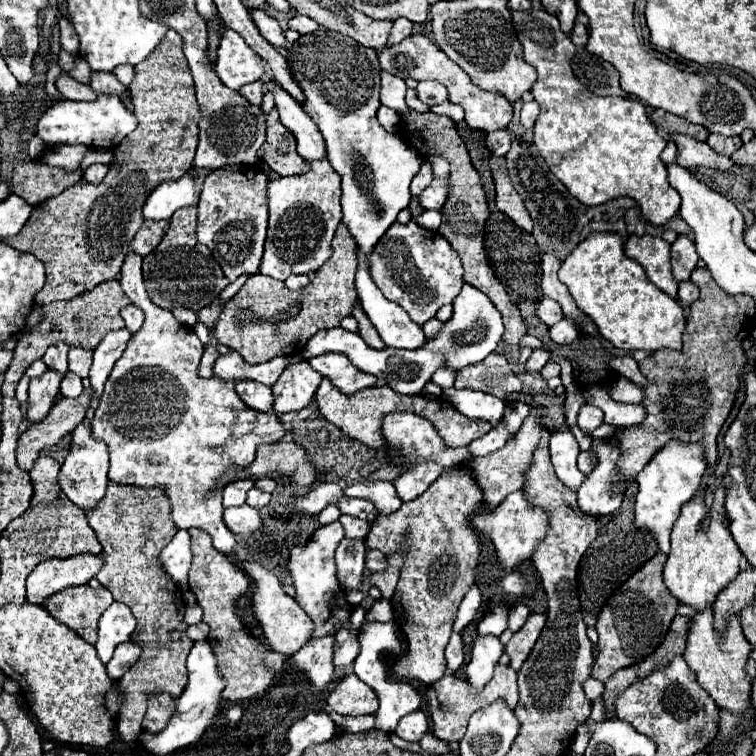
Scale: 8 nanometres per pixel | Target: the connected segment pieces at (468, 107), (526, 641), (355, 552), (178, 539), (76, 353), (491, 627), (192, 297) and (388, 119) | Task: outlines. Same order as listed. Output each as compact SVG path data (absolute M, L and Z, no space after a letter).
M416 33L416 35L406 37L402 43L394 45L394 47L378 49L378 61L380 61L380 67L386 73L392 73L396 77L416 79L416 81L434 79L434 81L440 81L442 85L446 85L450 101L460 103L464 107L466 123L472 129L480 129L480 131L490 133L490 131L496 131L496 129L504 129L512 119L512 105L500 93L482 91L480 87L476 87L470 81L470 77L452 59L448 59L444 55L444 51L440 51L426 35Z
M532 613L532 615L528 617L528 621L524 623L524 627L522 627L520 631L516 631L516 633L512 635L512 639L506 643L504 651L510 655L510 667L512 667L514 671L518 671L520 665L526 661L526 657L528 657L528 653L532 651L532 647L534 647L538 635L540 635L544 623L546 623L546 615L536 615L536 613Z
M342 539L336 549L336 567L338 567L338 581L344 591L356 591L362 587L364 581L364 553L366 545L358 539Z
M178 529L178 533L174 535L174 539L160 551L158 559L160 559L162 571L166 571L166 575L170 575L170 579L180 589L186 591L188 589L186 575L188 575L190 563L192 563L190 535L188 535L188 531L186 529Z
M72 347L70 349L70 371L78 377L86 379L92 365L92 351L86 347Z
M496 605L478 625L478 633L486 635L500 635L508 627L508 607L506 605Z
M186 207L178 209L170 219L170 229L160 241L160 245L144 257L144 263L148 265L148 295L152 303L156 303L162 309L168 309L174 313L174 317L182 325L194 325L198 319L198 311L212 303L218 293L230 283L222 269L218 267L214 255L206 245L198 243L194 231L196 231L196 209Z
M380 105L380 109L378 109L378 121L380 121L380 125L386 131L396 131L396 125L398 125L400 117L398 117L398 113L394 109L390 109L386 105Z

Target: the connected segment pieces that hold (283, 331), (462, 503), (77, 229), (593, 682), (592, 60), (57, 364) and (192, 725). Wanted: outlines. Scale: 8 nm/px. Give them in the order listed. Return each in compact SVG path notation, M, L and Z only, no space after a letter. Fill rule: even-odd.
M340 223L332 241L332 257L316 271L314 279L302 291L288 291L282 281L256 273L222 307L216 323L216 337L222 345L238 351L248 363L264 363L278 355L294 355L304 349L308 339L320 329L338 327L352 309L360 305L354 275L358 269L358 245Z
M468 471L438 477L418 499L402 503L396 513L378 515L366 537L366 545L384 555L406 543L408 557L400 571L400 581L392 597L394 623L408 637L408 653L394 665L398 679L418 679L426 685L438 681L446 671L444 649L448 645L458 605L474 583L474 567L480 557L478 533L470 527L470 517L482 503L480 487Z
M170 29L164 35L162 43L142 63L138 63L134 71L136 71L136 77L128 89L132 95L138 127L134 133L122 139L122 143L114 149L114 161L104 181L98 185L80 181L68 187L66 191L62 191L60 195L34 205L32 215L22 227L22 231L6 239L6 243L14 249L34 253L46 267L46 285L36 293L34 297L36 305L74 299L104 281L116 279L124 263L124 257L128 253L130 241L134 239L136 231L142 227L142 221L144 221L142 207L150 191L154 191L154 187L158 187L164 181L180 179L192 167L196 145L198 145L198 121L202 113L194 93L194 79L190 75L190 67L182 53L182 39L176 35L176 31Z
M590 677L590 679L584 681L584 693L586 693L586 697L588 697L590 701L602 699L602 695L604 695L604 683Z
M582 23L574 25L570 39L576 45L576 55L572 57L572 71L584 87L588 87L594 95L630 97L626 91L620 89L620 83L618 83L620 73L616 71L616 67L586 51L588 29Z
M54 343L50 345L50 349L44 353L42 361L50 367L50 369L56 369L60 371L62 375L68 373L68 349L66 343Z
M196 641L194 647L190 649L188 673L190 673L188 685L184 687L182 695L174 697L174 715L170 717L170 723L158 735L150 735L142 731L139 736L142 745L151 753L164 755L198 741L220 709L220 691L224 689L224 681L216 669L216 657L208 641Z

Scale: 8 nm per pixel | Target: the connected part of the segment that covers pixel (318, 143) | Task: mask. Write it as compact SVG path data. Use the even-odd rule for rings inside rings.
M268 81L268 83L264 83L264 87L266 87L266 91L272 91L272 95L274 95L274 103L276 103L274 107L280 113L282 125L296 137L298 155L308 163L326 159L324 139L322 139L318 127L314 125L314 121L308 117L308 113L304 113L304 109L294 101L294 97L286 95L286 91L282 87L278 87L276 81Z

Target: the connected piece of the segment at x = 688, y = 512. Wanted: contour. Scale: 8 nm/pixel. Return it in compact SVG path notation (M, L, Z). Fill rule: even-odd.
M728 451L718 459L714 471L718 483L714 489L714 503L710 509L710 527L706 531L702 529L702 523L706 519L706 491L702 491L700 495L696 495L694 499L682 505L680 517L672 529L670 553L664 565L664 583L680 603L686 603L694 609L704 609L706 605L712 605L718 591L722 591L740 571L742 553L734 543L730 529L726 525L726 509L724 509L726 487L722 487L726 465L728 465Z

